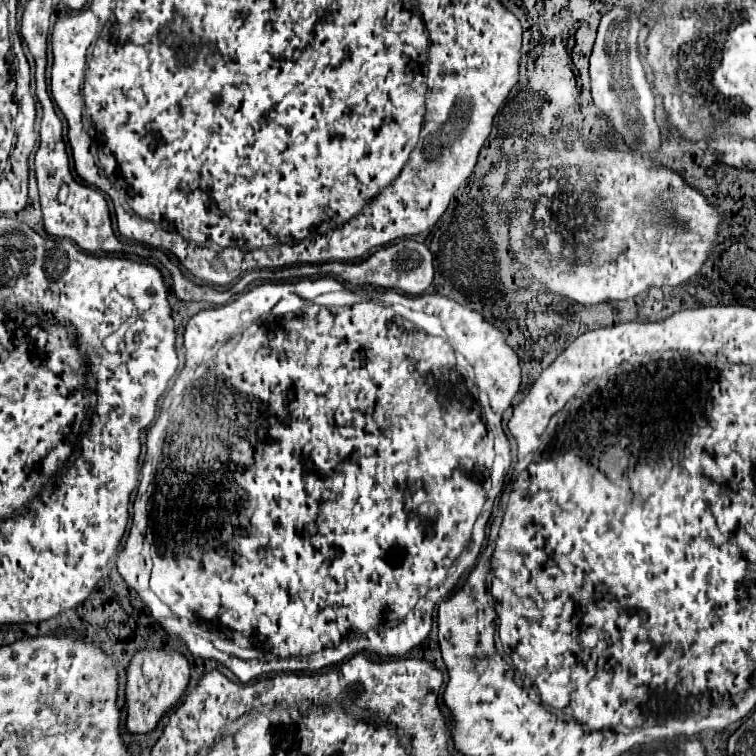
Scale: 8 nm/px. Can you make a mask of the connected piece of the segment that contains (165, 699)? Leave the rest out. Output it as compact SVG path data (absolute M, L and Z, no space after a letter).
M173 646L139 650L127 668L127 730L135 734L151 732L159 720L179 702L189 684L189 664Z

